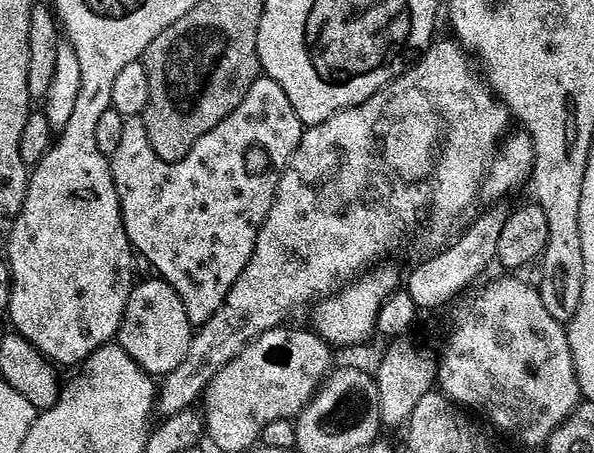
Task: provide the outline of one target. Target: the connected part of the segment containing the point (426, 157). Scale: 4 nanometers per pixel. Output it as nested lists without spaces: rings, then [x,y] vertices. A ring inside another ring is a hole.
[[[437,39],[429,44],[427,52],[423,53],[415,64],[405,68],[401,76],[397,76],[387,86],[377,90],[373,96],[366,98],[366,102],[342,110],[326,118],[326,122],[309,124],[305,127],[294,154],[284,167],[284,173],[280,175],[280,181],[270,206],[270,214],[266,214],[266,222],[262,222],[258,230],[258,238],[254,242],[250,262],[246,262],[242,274],[238,274],[234,286],[230,286],[223,306],[206,323],[199,325],[193,331],[190,350],[186,350],[186,358],[182,358],[182,362],[178,362],[178,366],[174,366],[174,370],[170,370],[159,381],[155,411],[161,417],[165,418],[178,414],[179,411],[191,409],[203,397],[204,389],[208,387],[214,374],[218,374],[218,370],[222,370],[222,366],[226,366],[226,362],[235,358],[251,340],[258,339],[266,330],[287,325],[291,321],[288,320],[291,316],[296,316],[304,307],[307,309],[315,305],[316,301],[333,295],[337,289],[347,284],[357,274],[391,257],[388,256],[391,252],[396,252],[399,248],[425,248],[423,251],[431,254],[448,247],[461,227],[460,219],[467,214],[468,207],[475,202],[476,196],[478,200],[481,195],[484,177],[488,174],[488,166],[492,163],[493,155],[502,137],[509,131],[510,113],[508,107],[496,97],[488,81],[478,71],[473,57],[455,39],[447,39]]]

